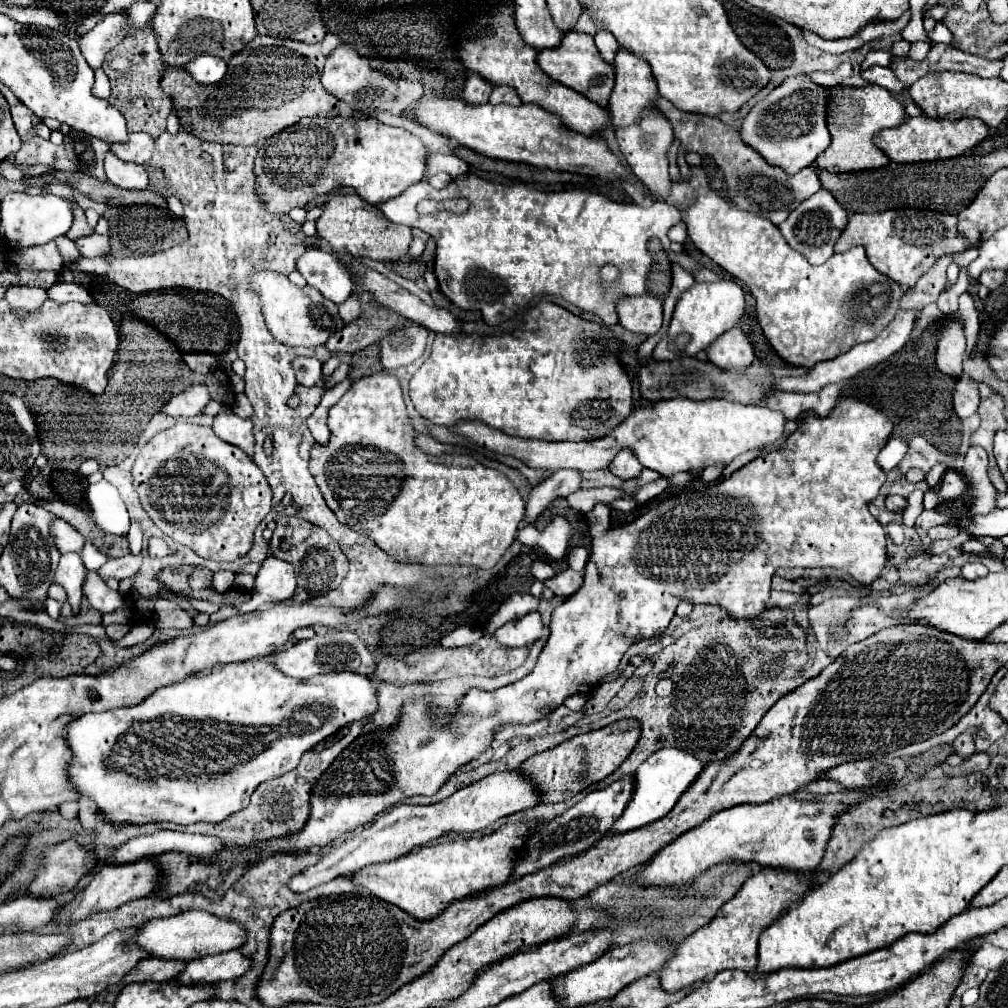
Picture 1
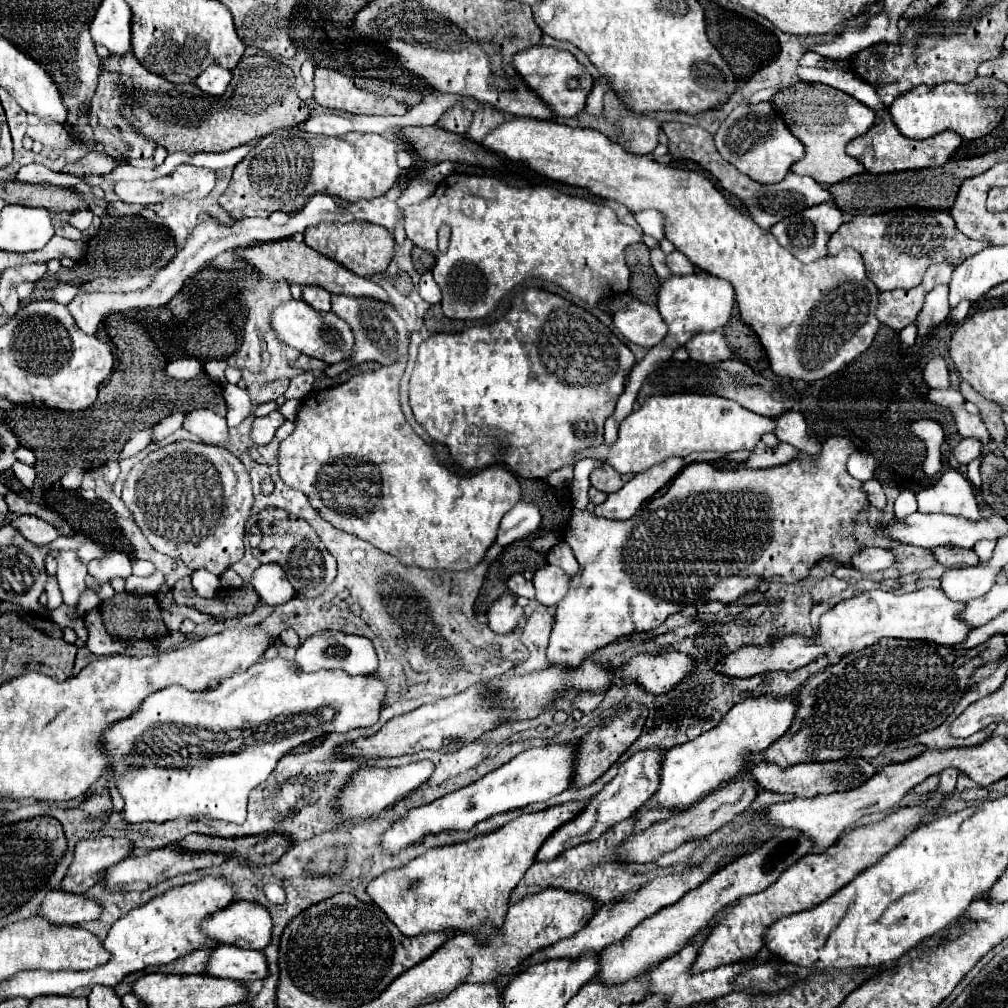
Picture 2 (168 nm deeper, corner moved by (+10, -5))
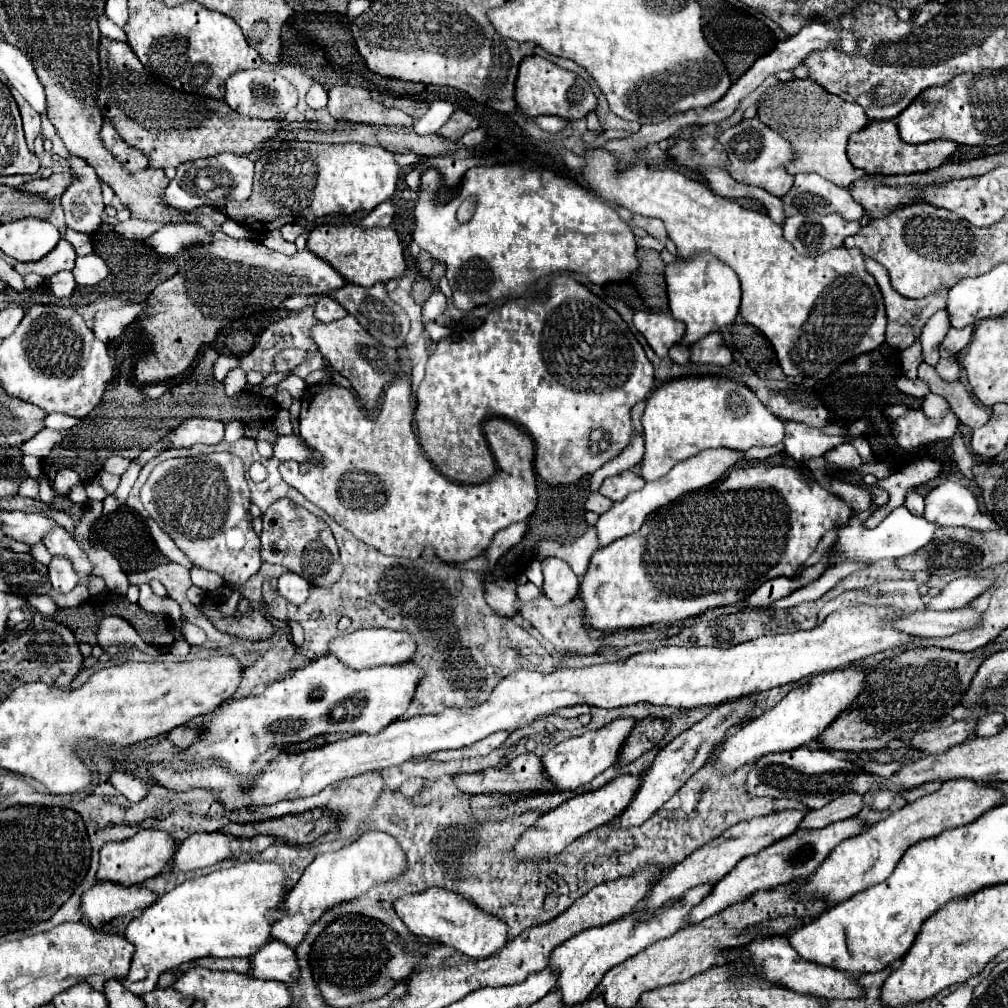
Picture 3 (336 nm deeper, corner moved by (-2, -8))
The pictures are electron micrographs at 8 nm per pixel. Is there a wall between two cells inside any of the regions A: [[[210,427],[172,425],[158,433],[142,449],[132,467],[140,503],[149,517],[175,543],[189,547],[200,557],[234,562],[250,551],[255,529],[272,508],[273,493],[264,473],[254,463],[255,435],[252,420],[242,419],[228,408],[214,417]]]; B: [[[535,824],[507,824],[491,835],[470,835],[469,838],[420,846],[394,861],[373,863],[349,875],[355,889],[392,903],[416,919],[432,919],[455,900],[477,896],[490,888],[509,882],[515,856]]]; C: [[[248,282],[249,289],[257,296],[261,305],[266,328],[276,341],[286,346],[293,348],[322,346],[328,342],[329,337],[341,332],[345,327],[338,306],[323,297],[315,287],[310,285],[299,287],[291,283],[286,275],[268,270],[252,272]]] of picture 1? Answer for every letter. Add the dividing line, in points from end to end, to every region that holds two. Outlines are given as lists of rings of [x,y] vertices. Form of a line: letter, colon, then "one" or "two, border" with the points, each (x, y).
A: two, border (211, 426), (220, 438), (237, 446), (252, 459)
B: one
C: one

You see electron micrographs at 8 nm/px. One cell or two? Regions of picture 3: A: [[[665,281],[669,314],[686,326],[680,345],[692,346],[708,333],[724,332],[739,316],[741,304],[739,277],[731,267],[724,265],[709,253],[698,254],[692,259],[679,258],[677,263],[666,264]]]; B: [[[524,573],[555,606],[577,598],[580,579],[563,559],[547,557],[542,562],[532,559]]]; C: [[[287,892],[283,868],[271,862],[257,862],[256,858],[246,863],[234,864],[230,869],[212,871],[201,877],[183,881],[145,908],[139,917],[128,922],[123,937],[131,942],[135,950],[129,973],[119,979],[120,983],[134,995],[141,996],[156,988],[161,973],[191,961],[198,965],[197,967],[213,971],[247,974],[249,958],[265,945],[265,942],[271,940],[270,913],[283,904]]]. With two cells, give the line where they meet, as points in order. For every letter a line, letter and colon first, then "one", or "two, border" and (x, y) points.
A: one
B: two, border (542, 562), (540, 564), (543, 575), (542, 592)
C: two, border (248, 958), (246, 956), (203, 957), (194, 963)

